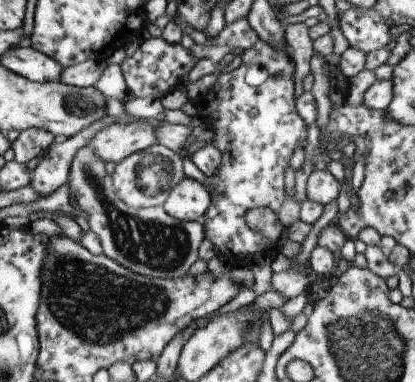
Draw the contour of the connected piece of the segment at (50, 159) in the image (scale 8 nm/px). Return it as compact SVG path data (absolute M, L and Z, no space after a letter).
M106 115L91 127L85 128L72 138L63 141L55 141L49 149L46 149L45 157L38 161L36 168L30 174L30 185L42 196L54 193L60 186L68 182L70 169L78 151L104 127L115 123L115 118Z

